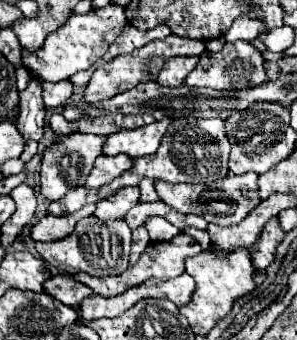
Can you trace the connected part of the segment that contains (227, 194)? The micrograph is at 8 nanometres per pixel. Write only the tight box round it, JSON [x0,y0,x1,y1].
[155,173,259,227]

